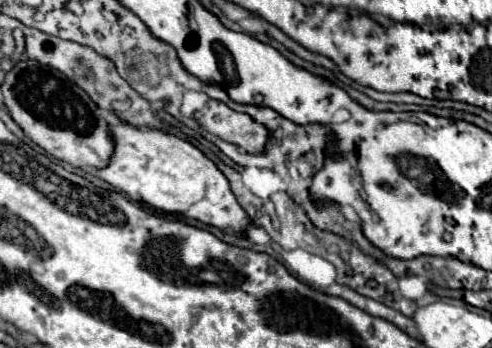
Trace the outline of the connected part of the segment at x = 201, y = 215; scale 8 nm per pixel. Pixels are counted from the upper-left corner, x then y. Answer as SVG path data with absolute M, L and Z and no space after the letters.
M111 125L111 139L115 141L113 155L105 169L97 169L97 175L127 193L133 201L151 205L165 213L179 213L183 217L199 219L207 225L215 225L223 231L243 235L241 229L251 221L237 203L227 177L217 165L205 157L193 143L159 129L139 129L135 125Z

